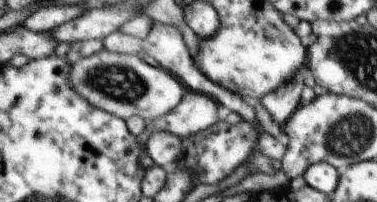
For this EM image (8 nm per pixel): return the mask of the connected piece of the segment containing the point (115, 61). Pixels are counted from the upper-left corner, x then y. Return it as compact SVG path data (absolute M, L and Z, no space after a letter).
M106 45L103 51L71 62L70 85L95 108L127 120L140 116L146 123L169 114L183 100L187 88L175 75L145 63L139 55L111 52Z

